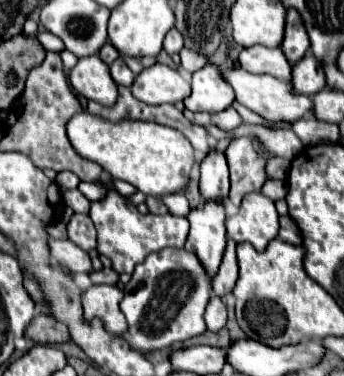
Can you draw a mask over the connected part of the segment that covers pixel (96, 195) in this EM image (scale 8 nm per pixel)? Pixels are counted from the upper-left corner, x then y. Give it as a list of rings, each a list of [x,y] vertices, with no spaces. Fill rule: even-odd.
[[[81,181],[78,185],[78,189],[91,202],[104,198],[106,194],[106,187],[104,183],[89,183]]]

